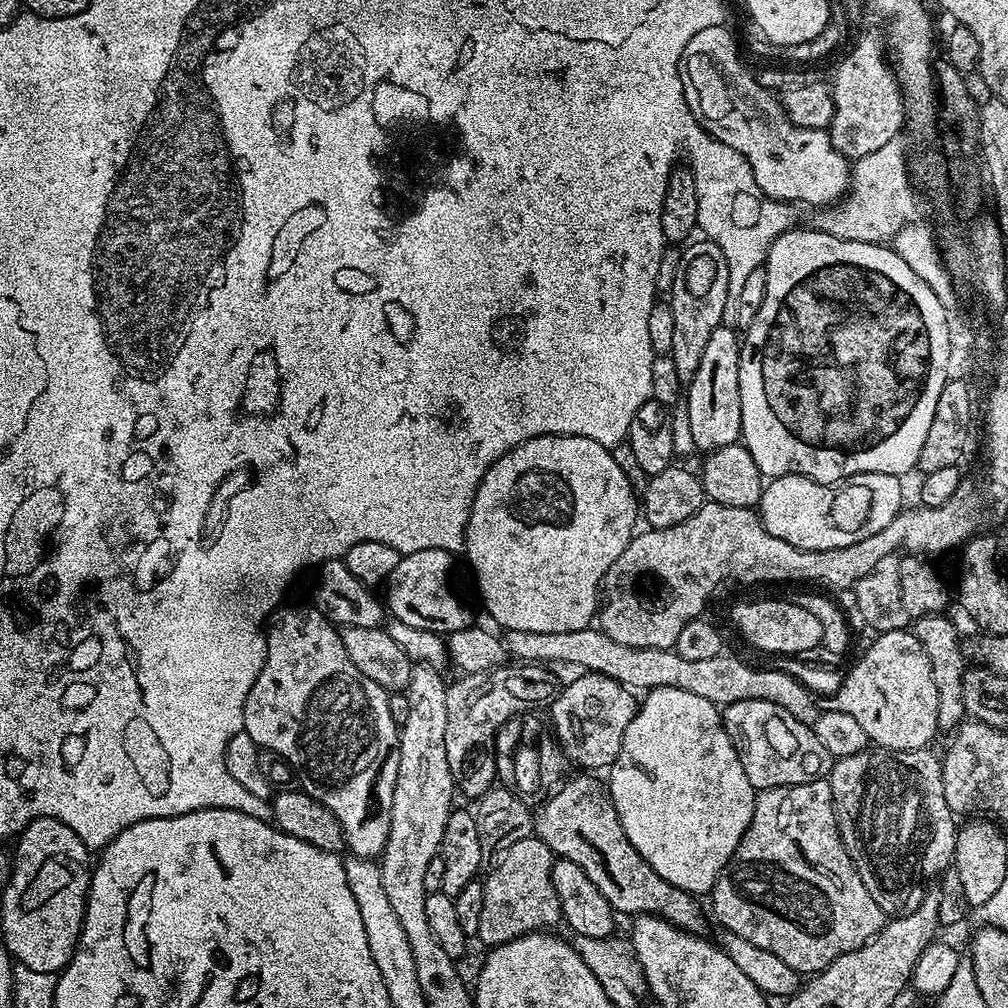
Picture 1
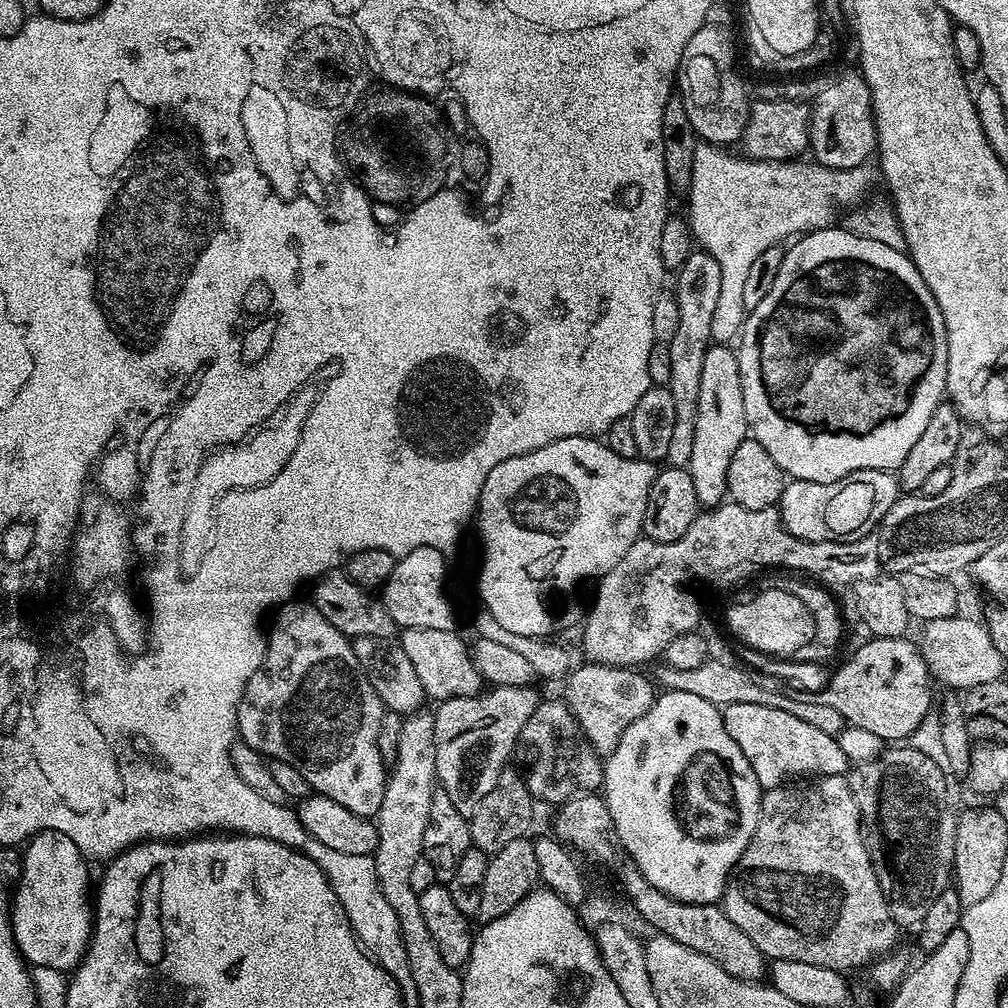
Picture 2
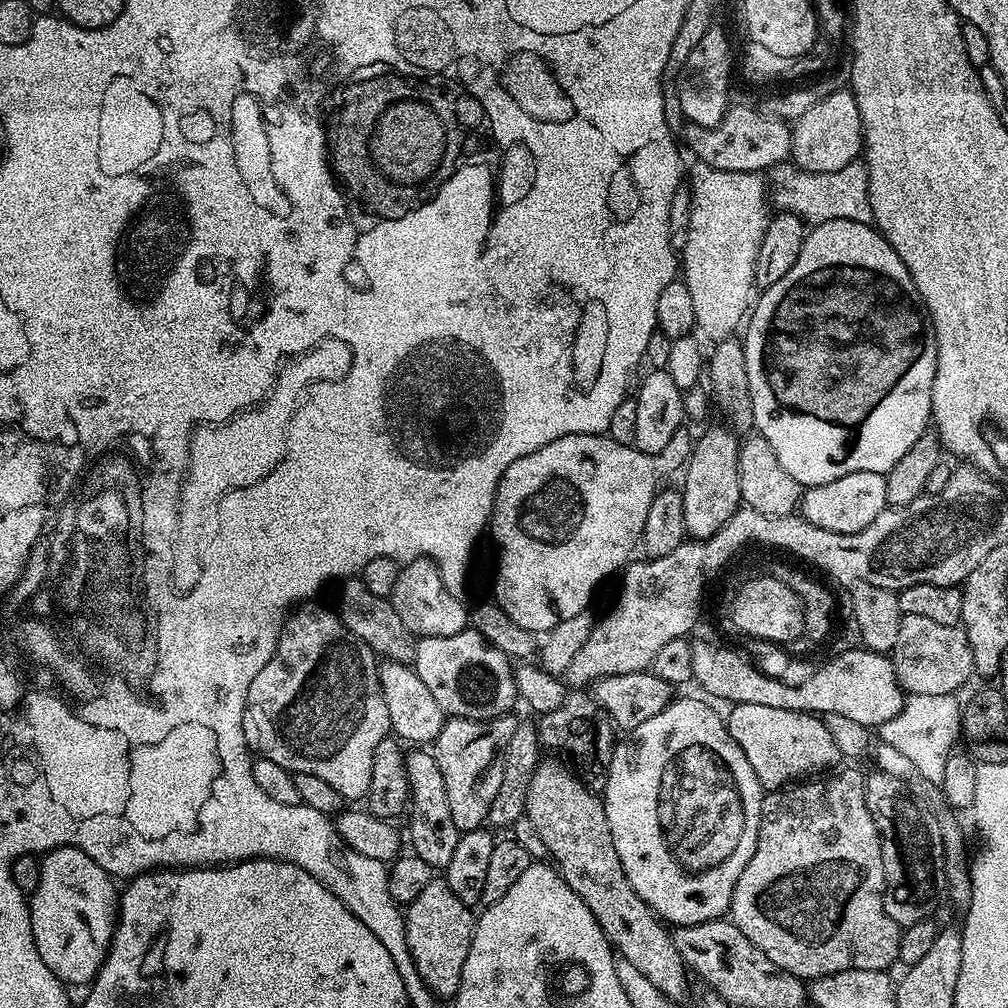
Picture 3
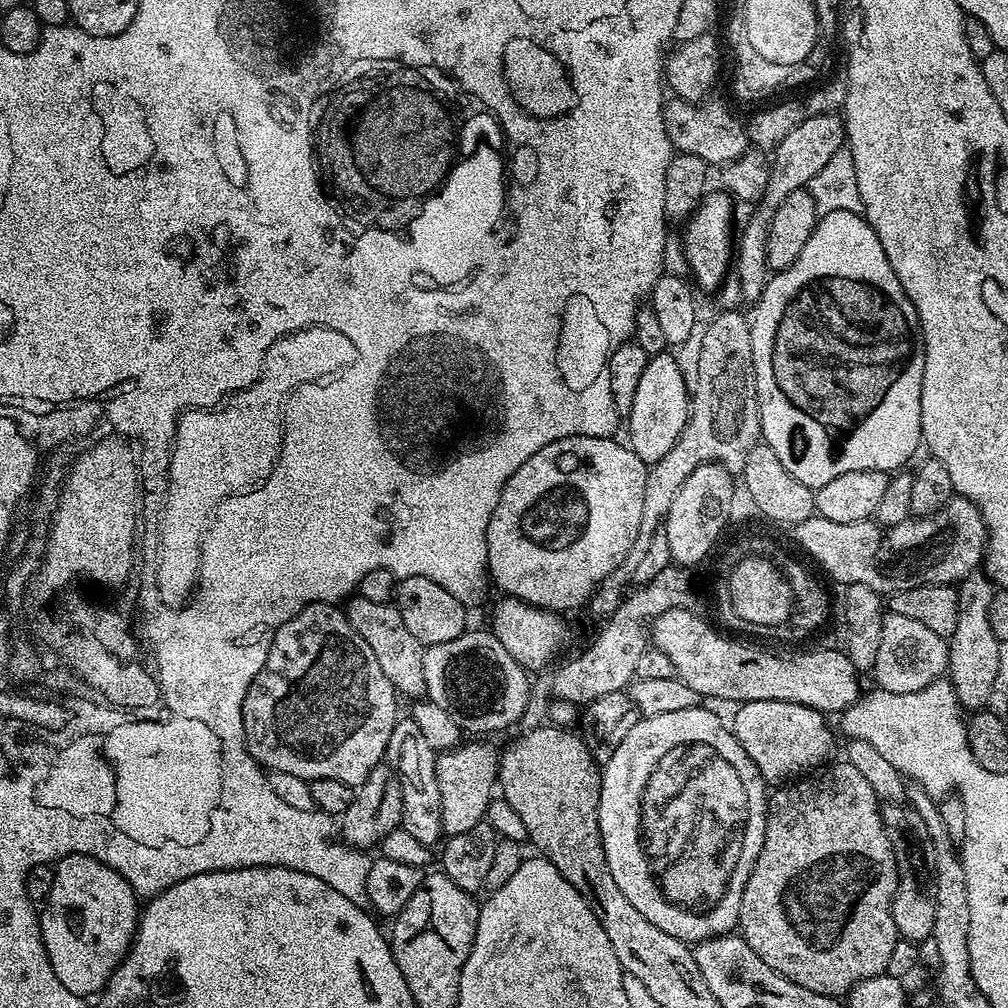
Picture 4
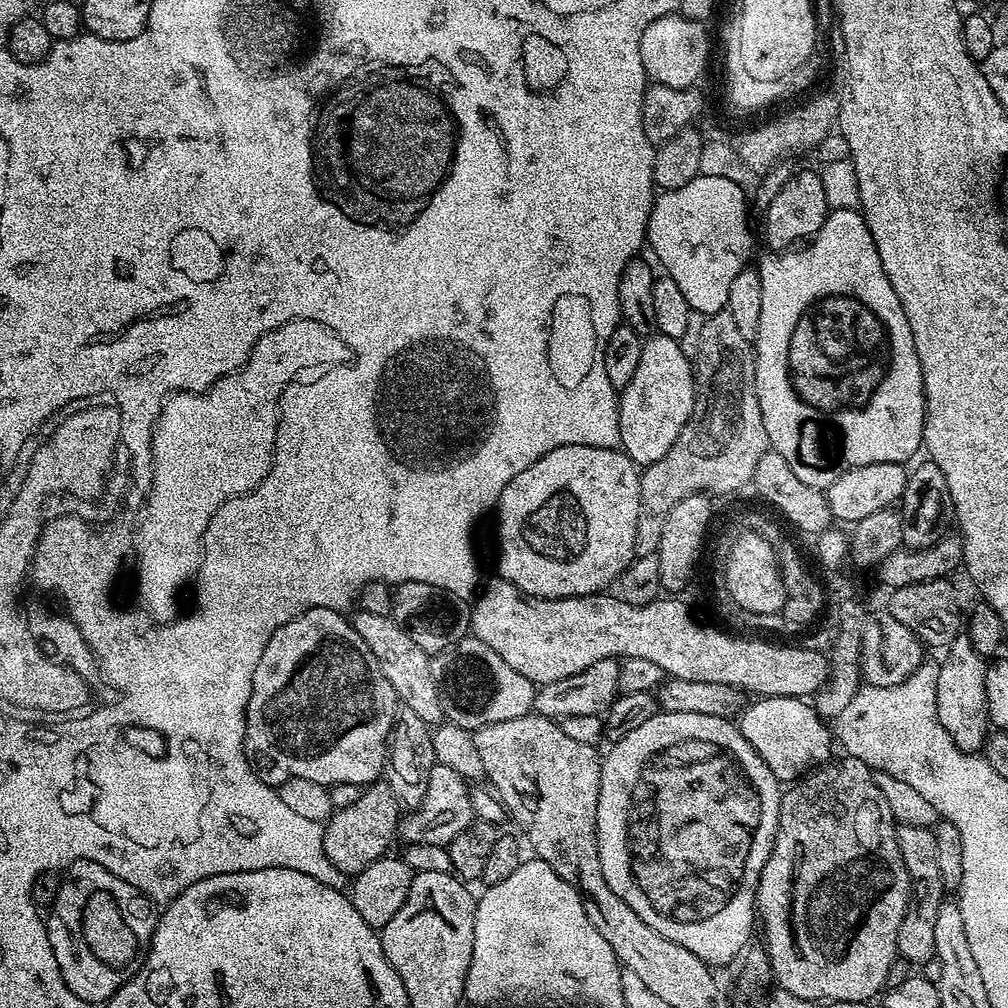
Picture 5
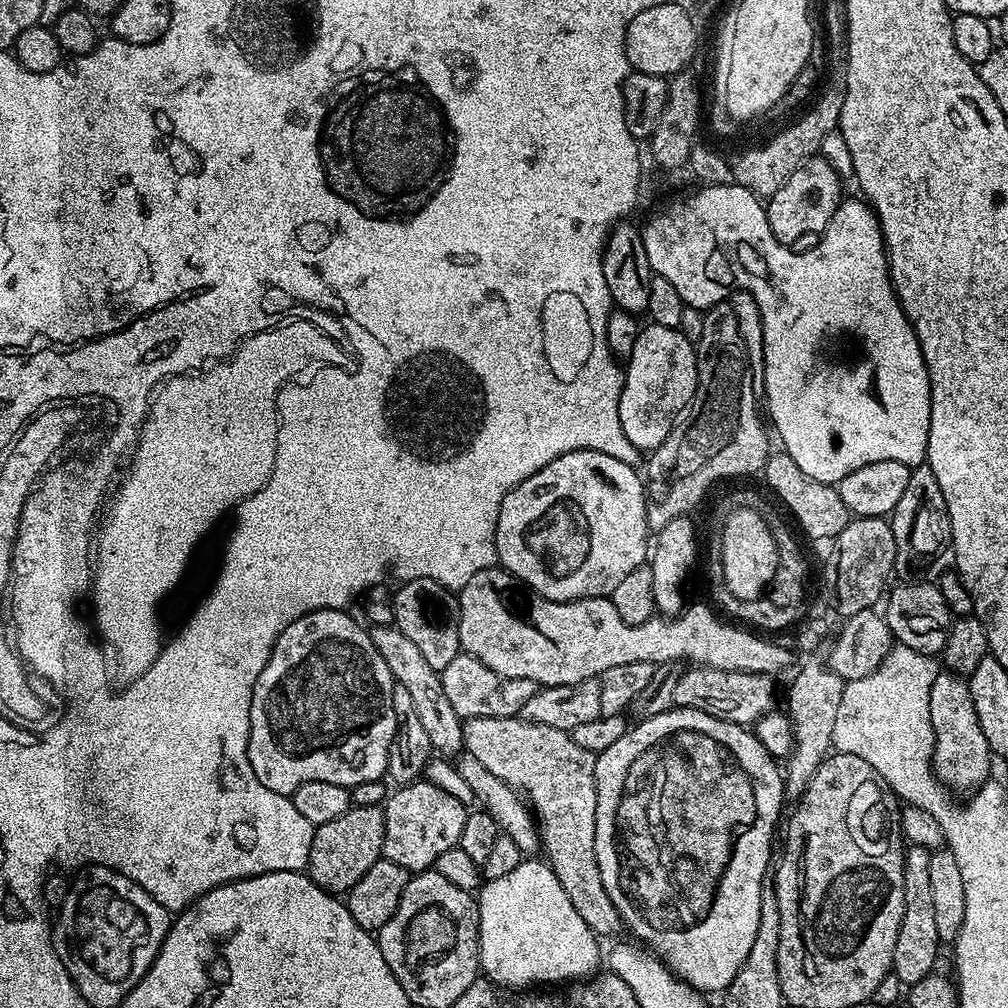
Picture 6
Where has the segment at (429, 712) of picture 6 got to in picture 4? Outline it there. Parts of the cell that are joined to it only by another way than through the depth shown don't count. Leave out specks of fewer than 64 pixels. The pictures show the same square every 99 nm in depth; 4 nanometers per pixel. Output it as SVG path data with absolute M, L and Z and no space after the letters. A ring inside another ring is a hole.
M358 594L353 595L347 604L348 624L370 646L370 650L374 650L374 658L378 658L378 666L382 666L382 674L390 678L397 693L401 697L423 697L426 686L426 674L422 670L425 645L420 644L418 638L414 638L414 634L410 634L406 622L402 622L399 607L395 603L370 602Z

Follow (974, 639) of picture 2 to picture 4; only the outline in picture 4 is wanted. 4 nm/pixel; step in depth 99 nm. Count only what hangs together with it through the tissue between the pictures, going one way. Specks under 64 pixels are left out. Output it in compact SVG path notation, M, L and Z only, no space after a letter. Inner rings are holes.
M888 612L882 622L882 642L878 642L878 658L874 658L871 675L876 675L879 691L890 694L914 694L948 671L948 640L934 634L926 626L913 622L903 614Z

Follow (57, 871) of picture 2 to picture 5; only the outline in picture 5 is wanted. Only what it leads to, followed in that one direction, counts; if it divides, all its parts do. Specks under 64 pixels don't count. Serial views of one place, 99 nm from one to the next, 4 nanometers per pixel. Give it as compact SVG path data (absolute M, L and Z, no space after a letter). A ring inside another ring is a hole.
M76 860L68 865L57 898L51 904L49 916L46 916L46 927L50 950L54 950L58 970L66 986L74 990L78 998L82 998L90 1006L103 1005L143 966L158 919L157 909L152 908L155 908L153 901L130 886L130 882L122 882L122 878L110 874L106 866L89 860Z

